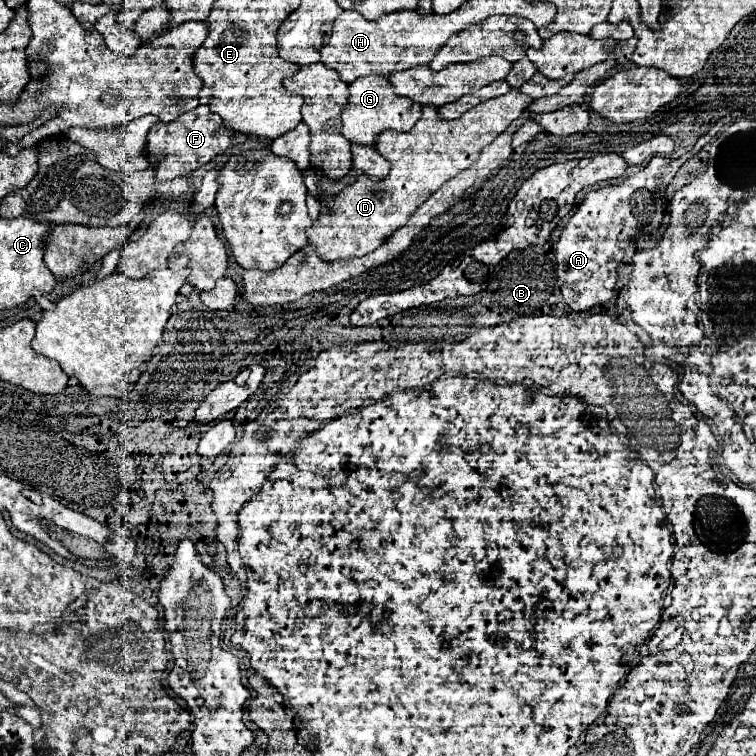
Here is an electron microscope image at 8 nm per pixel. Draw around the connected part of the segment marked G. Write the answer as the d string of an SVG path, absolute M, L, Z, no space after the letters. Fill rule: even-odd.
M363 76L357 78L353 84L349 84L349 102L341 112L341 120L343 120L341 132L351 144L375 146L377 136L383 130L409 132L419 118L421 118L421 104L397 96L387 76Z

